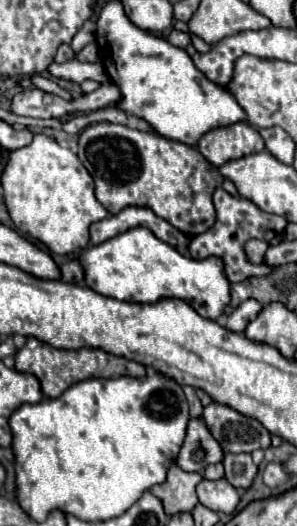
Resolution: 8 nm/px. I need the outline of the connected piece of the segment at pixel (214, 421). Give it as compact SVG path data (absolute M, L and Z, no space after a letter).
M210 403L208 407L204 407L204 423L226 453L252 453L254 449L270 447L270 433L256 419L244 417L228 405Z

